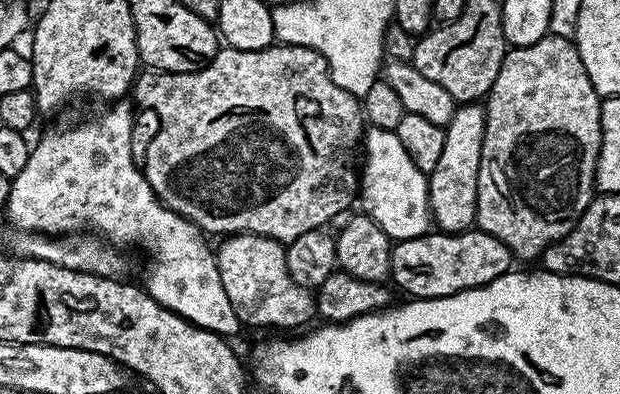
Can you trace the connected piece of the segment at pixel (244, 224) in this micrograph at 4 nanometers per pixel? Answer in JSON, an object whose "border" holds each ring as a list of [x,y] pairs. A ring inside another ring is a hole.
{"border":[[[275,43],[260,51],[240,51],[229,47],[219,48],[218,54],[204,66],[191,73],[139,72],[133,86],[132,97],[138,100],[137,108],[151,109],[158,116],[158,130],[146,145],[144,172],[152,191],[169,209],[188,219],[207,235],[222,233],[259,233],[273,241],[289,243],[313,229],[329,226],[335,214],[355,204],[360,193],[360,173],[354,169],[354,156],[359,156],[364,141],[364,105],[359,98],[344,91],[330,76],[326,60],[315,49],[299,45]]]}

